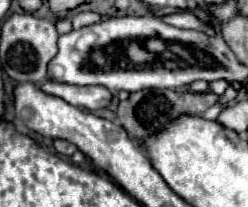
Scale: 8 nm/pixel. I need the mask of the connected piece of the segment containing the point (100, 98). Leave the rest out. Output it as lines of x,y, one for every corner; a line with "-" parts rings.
45,81
41,85
41,89
49,95
57,95
57,97
65,99
67,103
81,107
81,109
87,109
87,111
103,109
113,99
113,93
109,93
109,89
105,89
105,87
77,87
77,85

